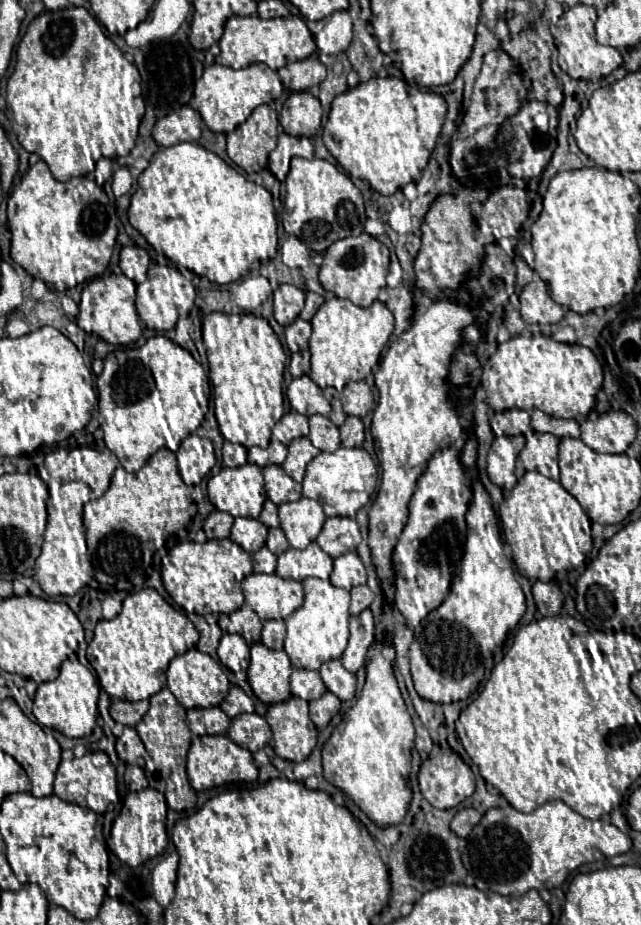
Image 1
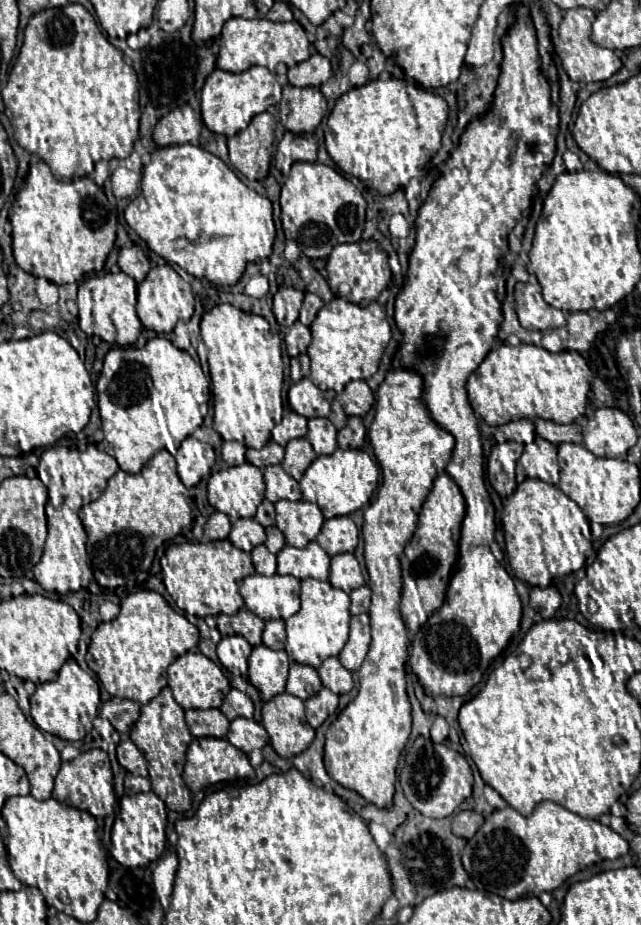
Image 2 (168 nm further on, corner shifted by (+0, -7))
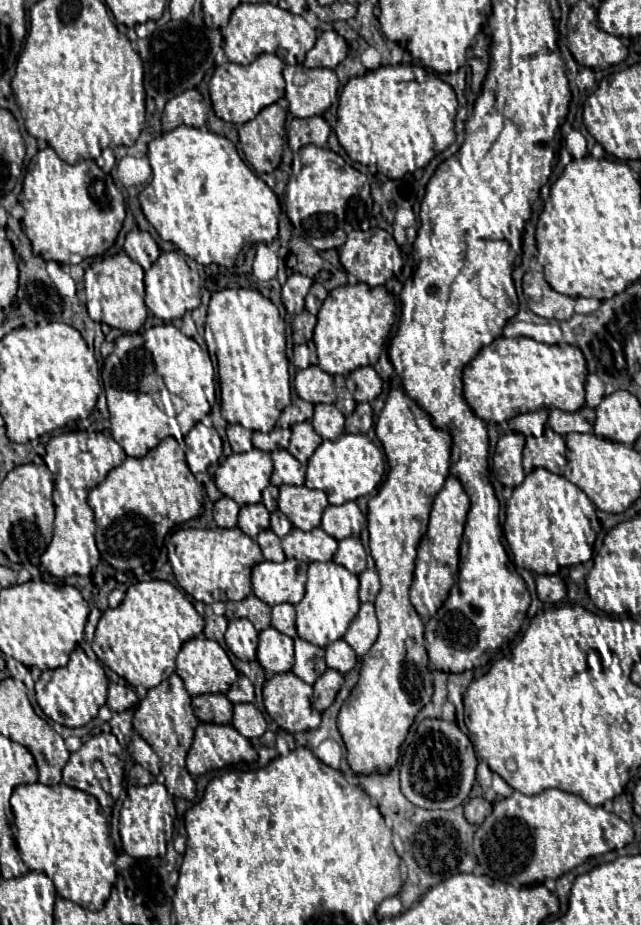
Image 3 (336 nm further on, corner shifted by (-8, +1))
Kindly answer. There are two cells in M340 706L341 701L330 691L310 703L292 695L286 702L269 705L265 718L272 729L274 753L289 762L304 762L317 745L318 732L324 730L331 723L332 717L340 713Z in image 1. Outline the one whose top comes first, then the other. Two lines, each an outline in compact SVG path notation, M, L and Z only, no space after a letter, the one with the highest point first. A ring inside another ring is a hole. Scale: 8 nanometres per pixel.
M330 691L309 703L310 718L318 731L324 730L331 723L332 717L340 713L340 706L341 701Z
M294 697L269 705L266 721L272 729L274 753L283 760L304 762L317 745L318 730L309 714L309 703Z

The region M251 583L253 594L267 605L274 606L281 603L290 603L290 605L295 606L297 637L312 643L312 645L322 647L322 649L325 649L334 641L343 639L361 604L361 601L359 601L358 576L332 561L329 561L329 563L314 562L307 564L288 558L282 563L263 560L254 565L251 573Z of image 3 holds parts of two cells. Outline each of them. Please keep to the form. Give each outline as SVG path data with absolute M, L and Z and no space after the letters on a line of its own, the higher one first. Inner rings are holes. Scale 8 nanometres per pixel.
M288 558L282 563L260 561L251 573L253 594L270 606L281 603L298 605L305 595L308 566Z
M332 561L309 563L305 595L302 601L295 605L297 637L325 649L330 643L343 639L359 611L360 604L357 575Z

